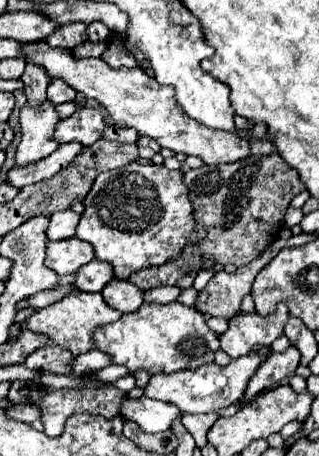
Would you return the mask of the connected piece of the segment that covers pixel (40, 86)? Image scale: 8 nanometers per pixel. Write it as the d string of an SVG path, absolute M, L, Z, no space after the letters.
M26 63L22 81L24 81L24 93L28 97L28 105L40 107L46 101L46 87L50 83L50 77L46 77L46 71L34 63Z

